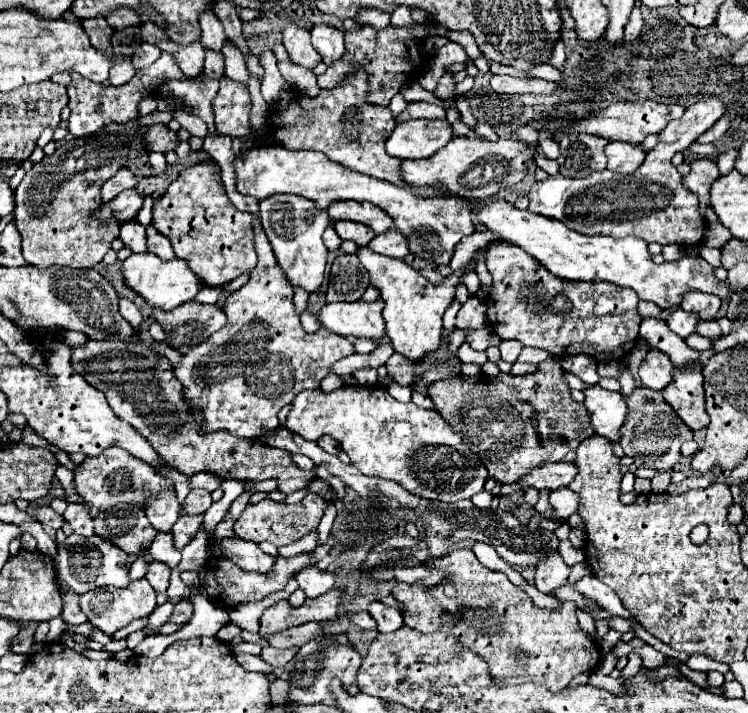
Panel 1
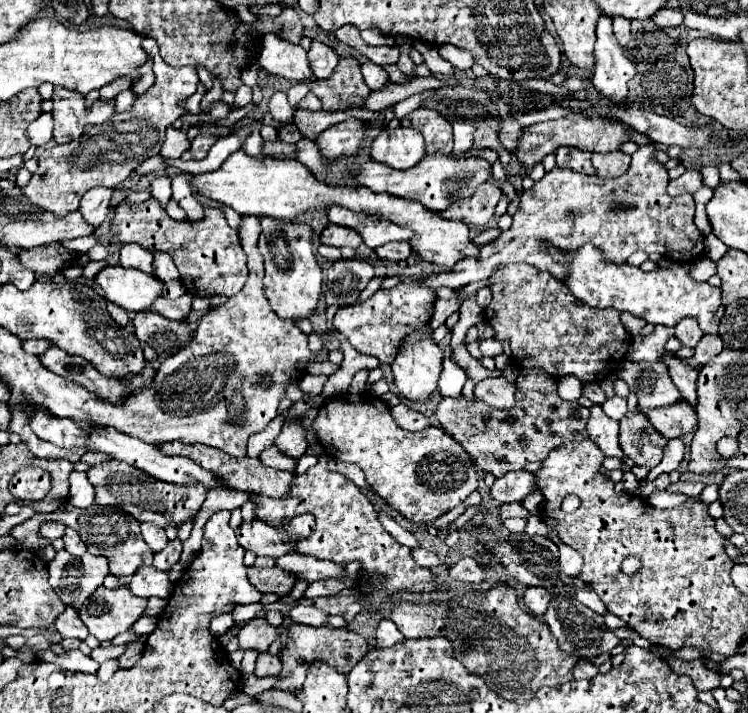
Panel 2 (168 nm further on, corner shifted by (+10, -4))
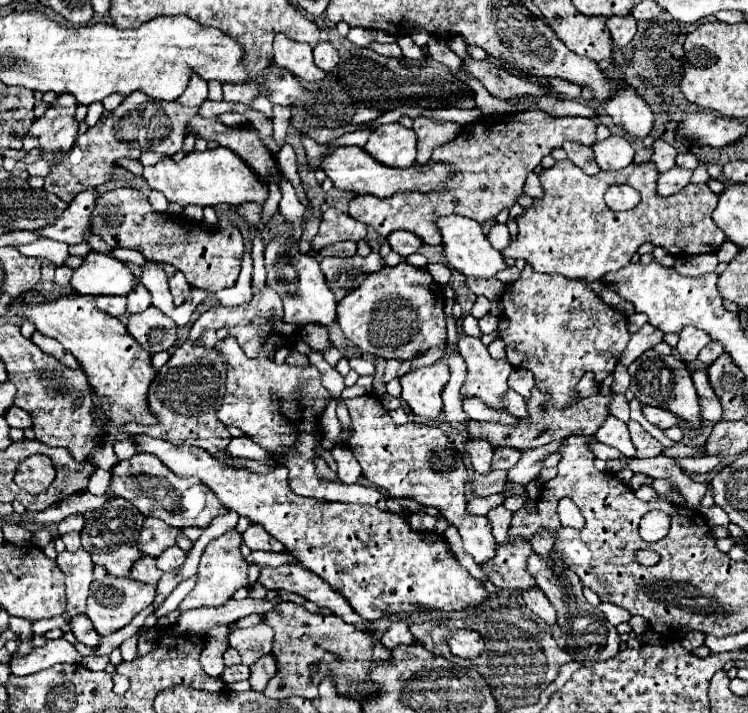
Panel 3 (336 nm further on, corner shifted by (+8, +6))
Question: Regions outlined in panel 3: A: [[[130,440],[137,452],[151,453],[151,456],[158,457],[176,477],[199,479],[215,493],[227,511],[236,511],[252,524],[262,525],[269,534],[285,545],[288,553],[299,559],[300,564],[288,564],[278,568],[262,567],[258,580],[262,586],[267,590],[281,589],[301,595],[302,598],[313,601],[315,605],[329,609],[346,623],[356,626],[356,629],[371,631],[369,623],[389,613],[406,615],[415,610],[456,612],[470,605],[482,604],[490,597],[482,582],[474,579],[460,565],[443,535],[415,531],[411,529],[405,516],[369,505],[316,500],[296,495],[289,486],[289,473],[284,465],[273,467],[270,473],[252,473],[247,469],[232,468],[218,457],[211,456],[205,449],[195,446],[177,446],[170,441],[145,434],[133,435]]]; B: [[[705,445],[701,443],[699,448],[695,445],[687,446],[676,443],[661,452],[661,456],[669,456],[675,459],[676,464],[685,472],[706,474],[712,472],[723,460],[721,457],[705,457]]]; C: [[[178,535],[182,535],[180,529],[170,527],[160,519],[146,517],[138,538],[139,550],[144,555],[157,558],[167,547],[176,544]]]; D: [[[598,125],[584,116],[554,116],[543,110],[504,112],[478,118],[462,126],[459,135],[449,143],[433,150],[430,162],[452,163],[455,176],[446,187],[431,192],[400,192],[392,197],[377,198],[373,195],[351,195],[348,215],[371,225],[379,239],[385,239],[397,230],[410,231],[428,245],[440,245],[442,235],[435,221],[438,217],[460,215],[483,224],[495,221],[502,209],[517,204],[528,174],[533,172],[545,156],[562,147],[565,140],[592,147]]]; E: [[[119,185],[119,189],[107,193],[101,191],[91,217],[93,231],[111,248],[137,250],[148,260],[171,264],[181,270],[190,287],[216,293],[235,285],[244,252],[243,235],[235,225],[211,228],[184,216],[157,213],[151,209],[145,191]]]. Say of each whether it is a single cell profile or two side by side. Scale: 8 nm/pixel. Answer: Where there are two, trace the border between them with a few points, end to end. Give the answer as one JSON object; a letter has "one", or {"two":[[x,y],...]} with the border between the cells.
{"A":{"two":[[299,564],[314,572],[339,592],[346,602],[369,622]]},"B":{"two":[[703,456],[688,457],[674,458]]},"C":"one","D":"one","E":"one"}

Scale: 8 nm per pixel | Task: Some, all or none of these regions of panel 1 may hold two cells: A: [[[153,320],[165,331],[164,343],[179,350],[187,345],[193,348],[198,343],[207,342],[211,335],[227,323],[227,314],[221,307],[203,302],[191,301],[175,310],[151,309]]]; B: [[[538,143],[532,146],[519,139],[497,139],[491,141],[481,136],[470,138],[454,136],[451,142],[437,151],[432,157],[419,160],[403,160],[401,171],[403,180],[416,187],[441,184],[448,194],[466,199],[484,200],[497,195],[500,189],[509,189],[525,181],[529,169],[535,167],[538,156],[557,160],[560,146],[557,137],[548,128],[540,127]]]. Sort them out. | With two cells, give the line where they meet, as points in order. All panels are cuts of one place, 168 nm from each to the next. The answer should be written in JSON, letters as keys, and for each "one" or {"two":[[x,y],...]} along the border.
{"A":"one","B":"one"}

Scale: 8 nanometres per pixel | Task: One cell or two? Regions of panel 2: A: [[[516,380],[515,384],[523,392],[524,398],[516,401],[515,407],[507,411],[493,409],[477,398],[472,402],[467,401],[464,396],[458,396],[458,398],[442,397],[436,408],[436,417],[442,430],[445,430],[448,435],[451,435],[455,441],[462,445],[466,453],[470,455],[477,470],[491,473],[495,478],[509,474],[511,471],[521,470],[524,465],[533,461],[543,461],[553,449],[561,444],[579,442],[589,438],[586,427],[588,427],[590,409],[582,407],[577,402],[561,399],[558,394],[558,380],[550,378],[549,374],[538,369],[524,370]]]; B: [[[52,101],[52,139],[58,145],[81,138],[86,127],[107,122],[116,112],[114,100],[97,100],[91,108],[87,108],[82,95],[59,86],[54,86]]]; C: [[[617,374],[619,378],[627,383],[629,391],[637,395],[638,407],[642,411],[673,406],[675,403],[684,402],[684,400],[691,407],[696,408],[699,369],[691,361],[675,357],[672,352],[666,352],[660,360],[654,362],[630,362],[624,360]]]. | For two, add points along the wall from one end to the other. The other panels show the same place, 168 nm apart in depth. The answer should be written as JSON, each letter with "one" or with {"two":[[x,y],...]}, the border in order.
{"A":"one","B":"one","C":{"two":[[659,360],[662,360],[666,365],[672,383],[684,399]]}}

